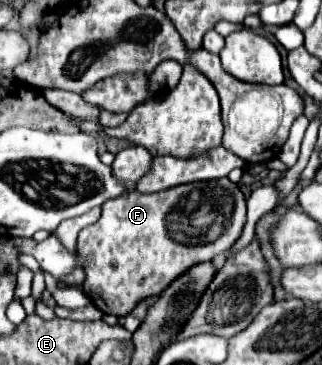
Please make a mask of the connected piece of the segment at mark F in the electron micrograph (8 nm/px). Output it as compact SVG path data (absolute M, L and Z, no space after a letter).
M228 178L192 182L174 186L164 192L140 194L126 192L120 198L102 204L102 214L96 224L84 228L78 236L78 254L84 264L84 294L92 298L92 304L100 306L104 314L126 316L136 304L150 296L160 296L166 284L172 284L186 268L200 264L204 260L214 260L218 254L230 250L230 246L240 238L246 224L246 198L242 190Z

